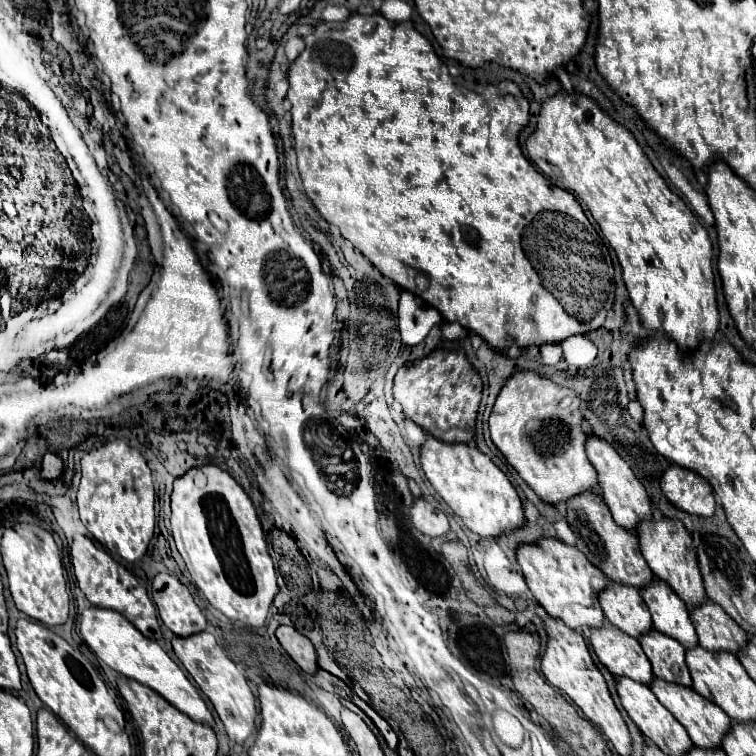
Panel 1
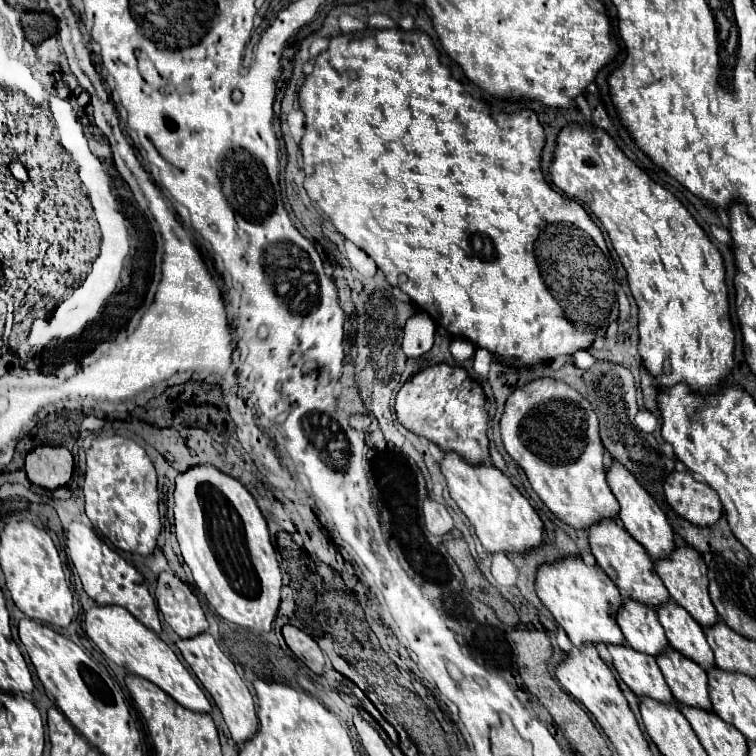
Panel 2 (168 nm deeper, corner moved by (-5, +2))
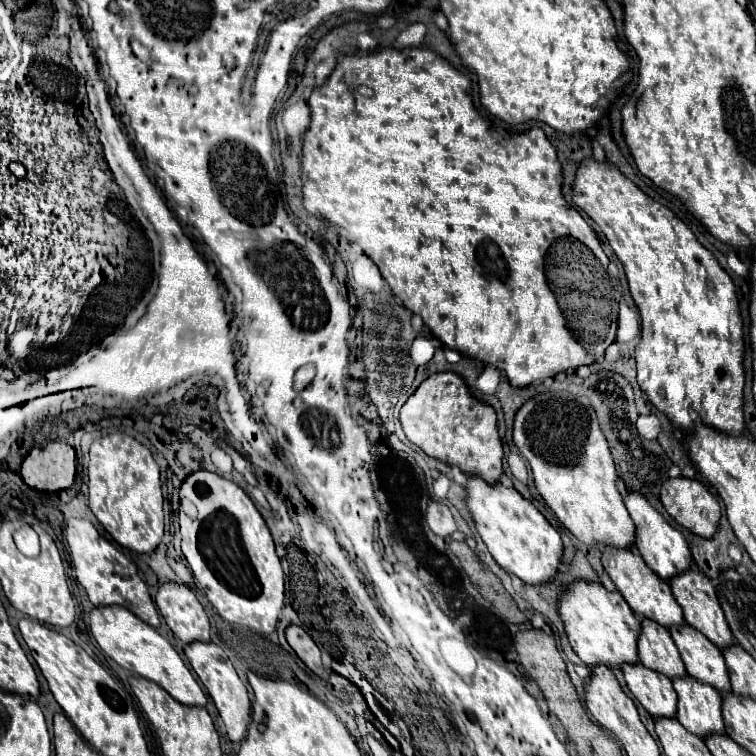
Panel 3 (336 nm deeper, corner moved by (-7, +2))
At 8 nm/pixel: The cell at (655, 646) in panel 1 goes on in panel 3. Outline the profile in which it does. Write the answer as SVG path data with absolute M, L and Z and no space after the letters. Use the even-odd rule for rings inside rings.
M690 675L674 677L674 691L678 693L676 719L694 735L706 737L710 733L724 733L722 723L722 695L712 685Z

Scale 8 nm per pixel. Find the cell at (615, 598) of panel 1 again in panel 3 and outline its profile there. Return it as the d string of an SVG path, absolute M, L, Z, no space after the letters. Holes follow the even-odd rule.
M642 619L642 629L638 635L638 657L648 669L664 673L666 677L686 675L684 663L666 627L652 619Z

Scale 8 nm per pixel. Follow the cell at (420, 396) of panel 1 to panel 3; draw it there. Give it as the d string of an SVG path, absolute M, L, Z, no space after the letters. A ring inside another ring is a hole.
M434 373L424 379L400 409L406 437L426 455L460 467L468 475L496 483L502 475L502 441L496 427L496 411L476 399L458 373Z

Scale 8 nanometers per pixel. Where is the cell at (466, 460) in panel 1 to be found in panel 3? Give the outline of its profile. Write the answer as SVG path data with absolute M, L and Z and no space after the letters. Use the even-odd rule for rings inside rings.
M468 475L466 507L476 523L476 531L480 533L484 545L502 569L532 585L550 581L560 565L562 539L530 501L522 499L522 495L514 487L504 487L502 483L490 485L476 475Z

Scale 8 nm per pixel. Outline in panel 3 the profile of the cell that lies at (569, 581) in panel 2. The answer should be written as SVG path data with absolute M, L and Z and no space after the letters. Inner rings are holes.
M572 581L560 595L558 603L558 613L564 621L568 641L586 665L604 663L608 667L620 667L622 663L638 663L636 639L640 621L620 593L610 593L602 583Z

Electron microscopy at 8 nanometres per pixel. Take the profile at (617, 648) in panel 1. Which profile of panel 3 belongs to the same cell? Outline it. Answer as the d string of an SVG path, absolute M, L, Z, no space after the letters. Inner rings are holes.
M624 663L622 673L632 695L652 717L674 717L676 691L666 675L652 671L642 663Z

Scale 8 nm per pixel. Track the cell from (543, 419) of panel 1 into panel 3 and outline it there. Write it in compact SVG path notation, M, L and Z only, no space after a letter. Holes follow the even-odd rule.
M548 391L528 399L514 417L512 441L530 463L538 493L542 495L546 505L556 513L560 523L574 537L578 537L586 545L608 543L614 547L630 547L634 543L634 523L616 487L618 473L616 473L608 443L600 431L596 413L586 397L578 397L566 391Z

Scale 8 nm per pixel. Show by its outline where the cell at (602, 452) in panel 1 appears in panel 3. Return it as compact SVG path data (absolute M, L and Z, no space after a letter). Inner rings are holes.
M626 489L624 493L624 505L636 525L636 547L642 555L642 559L646 561L646 565L656 571L664 581L670 581L674 575L690 569L690 549L686 539L682 537L680 531L676 531L650 503L642 493L636 493L632 489Z

